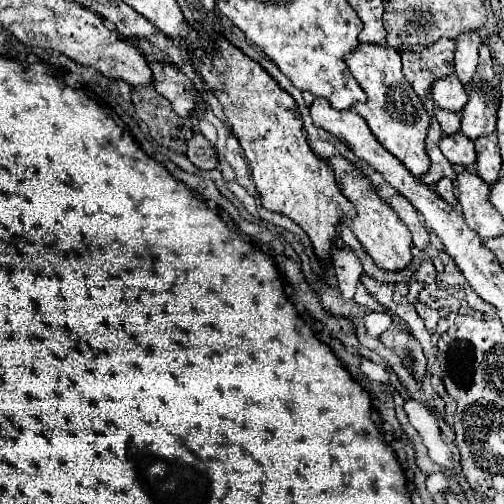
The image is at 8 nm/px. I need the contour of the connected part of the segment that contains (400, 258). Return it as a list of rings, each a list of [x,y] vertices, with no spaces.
[[[330,158],[328,164],[334,170],[338,188],[356,208],[356,218],[350,220],[348,224],[350,224],[350,230],[354,232],[354,236],[362,242],[364,250],[372,256],[372,260],[376,262],[378,268],[382,268],[382,270],[404,270],[412,260],[412,254],[410,254],[412,236],[410,236],[408,228],[398,220],[396,212],[376,194],[370,180],[366,180],[362,170],[358,170],[352,162],[348,162],[344,158]]]

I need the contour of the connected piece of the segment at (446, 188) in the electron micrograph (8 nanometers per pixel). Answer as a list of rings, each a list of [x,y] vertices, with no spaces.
[[[442,178],[442,180],[436,184],[436,194],[438,194],[442,200],[446,200],[448,204],[452,204],[452,206],[458,206],[458,202],[456,202],[456,196],[454,196],[454,186],[452,186],[452,180],[448,180],[448,178]]]

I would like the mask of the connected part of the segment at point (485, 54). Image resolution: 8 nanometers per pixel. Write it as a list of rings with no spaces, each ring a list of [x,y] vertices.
[[[482,42],[480,44],[480,48],[478,48],[478,52],[480,52],[480,58],[478,58],[478,76],[480,76],[480,80],[484,80],[484,82],[490,82],[492,78],[494,78],[494,68],[492,68],[492,56],[490,56],[490,50],[488,50],[488,46]]]

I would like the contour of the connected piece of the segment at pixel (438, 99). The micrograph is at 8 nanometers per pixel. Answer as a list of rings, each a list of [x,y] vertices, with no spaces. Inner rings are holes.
[[[448,74],[440,80],[436,80],[436,84],[432,84],[432,100],[436,102],[436,106],[450,110],[450,112],[462,112],[462,108],[466,106],[466,90],[460,84],[460,80],[454,74]]]

